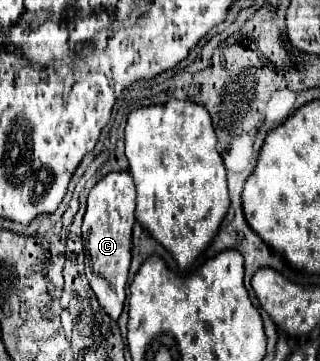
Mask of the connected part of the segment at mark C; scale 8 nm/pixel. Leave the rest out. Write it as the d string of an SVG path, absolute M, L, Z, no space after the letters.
M111 172L105 178L101 178L93 190L89 192L87 200L87 212L83 220L83 252L85 252L85 276L101 304L101 308L117 320L123 312L125 304L125 288L127 288L127 274L129 274L129 262L131 262L131 246L133 246L133 236L131 228L135 224L135 184L133 178L127 172Z

